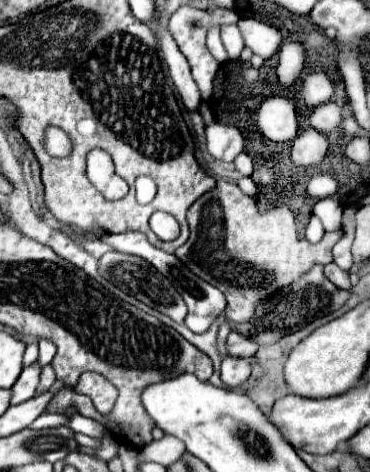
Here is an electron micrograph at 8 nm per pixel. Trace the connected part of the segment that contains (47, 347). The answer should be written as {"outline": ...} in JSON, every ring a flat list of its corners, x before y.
{"outline":[[40,338,40,356,38,356,38,362,42,366,46,366,46,364,52,362,54,354,56,354,56,346,48,338]]}

